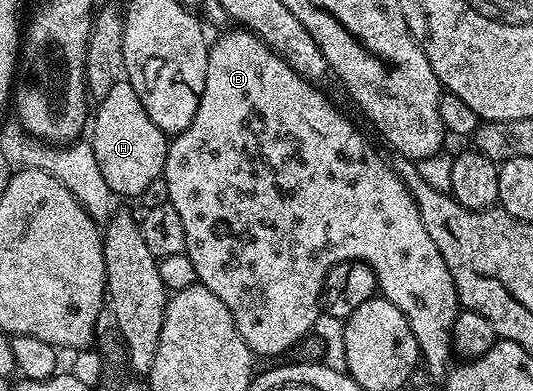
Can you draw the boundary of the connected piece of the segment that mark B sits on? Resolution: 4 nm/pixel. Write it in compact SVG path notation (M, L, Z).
M226 29L218 40L209 44L208 69L204 77L204 93L200 97L200 105L196 109L196 117L192 117L192 125L179 135L169 140L166 149L166 164L162 170L162 178L168 185L168 197L171 205L180 213L180 221L184 221L184 237L186 238L185 254L196 269L198 282L203 283L209 291L216 293L224 305L228 305L228 313L232 313L232 321L236 321L236 329L240 337L248 345L248 349L258 357L284 356L301 339L308 334L306 311L319 306L322 298L322 286L328 269L339 259L359 259L374 270L381 298L392 301L400 309L400 313L408 316L410 328L418 342L421 362L434 375L442 375L446 371L446 358L452 355L452 340L448 330L448 321L456 314L456 303L451 292L442 287L422 287L414 295L414 271L445 272L444 257L440 257L440 249L428 237L424 230L424 221L420 221L420 209L416 209L416 201L406 183L395 173L389 162L378 156L378 151L358 132L358 127L338 107L330 104L330 99L321 91L321 86L305 79L288 61L280 58L273 49L245 29Z

